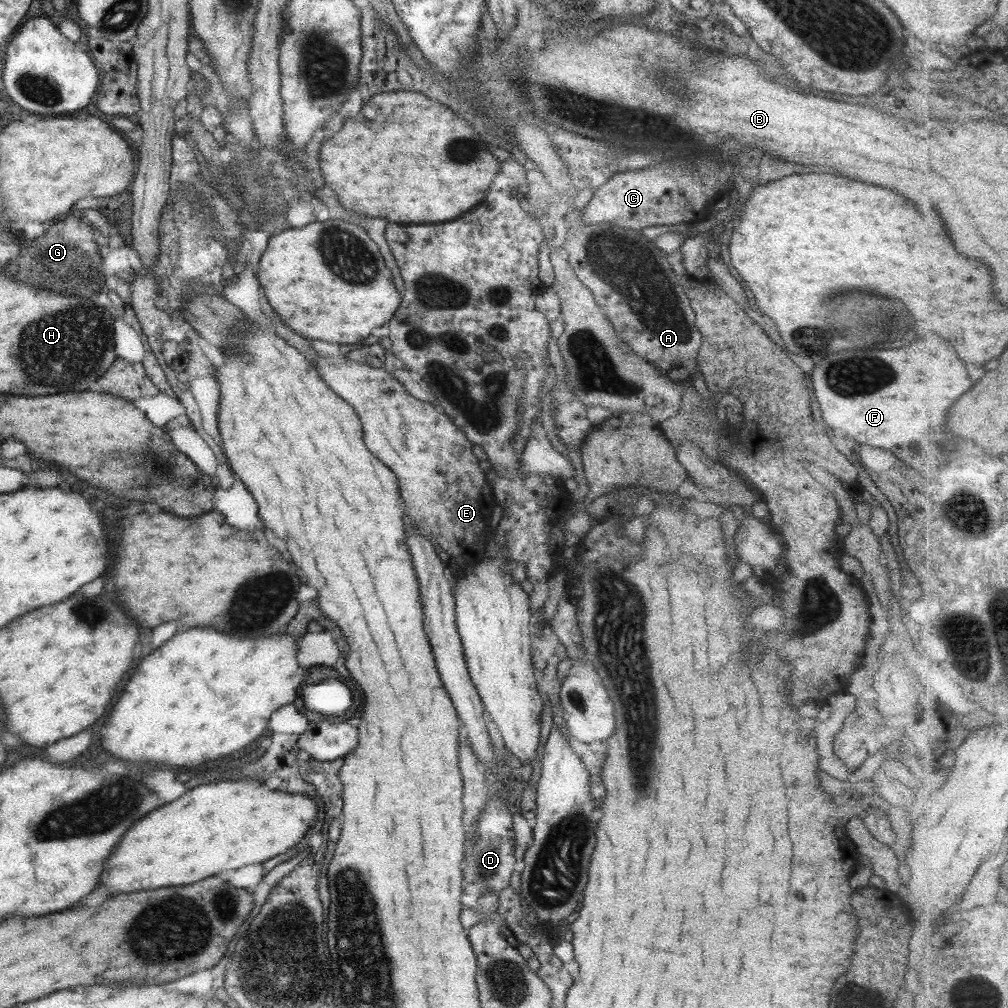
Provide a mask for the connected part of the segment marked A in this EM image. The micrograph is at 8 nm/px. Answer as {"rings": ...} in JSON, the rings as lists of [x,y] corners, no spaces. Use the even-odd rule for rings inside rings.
{"rings":[[[563,207],[561,212],[567,228],[566,241],[561,251],[576,279],[590,290],[595,304],[601,307],[602,315],[610,322],[616,336],[637,357],[649,362],[659,375],[675,383],[692,380],[697,365],[697,351],[703,343],[702,336],[694,324],[694,311],[690,307],[688,293],[678,283],[667,254],[661,252],[653,241],[643,237],[641,231],[619,228],[611,223],[608,228],[603,224],[601,230],[589,224],[581,224],[582,209]]]}

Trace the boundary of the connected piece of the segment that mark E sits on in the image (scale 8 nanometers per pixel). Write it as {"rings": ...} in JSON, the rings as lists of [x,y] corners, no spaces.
{"rings":[[[318,354],[315,370],[331,391],[355,411],[365,448],[397,477],[406,520],[417,533],[429,540],[437,558],[444,564],[450,583],[455,583],[462,568],[482,560],[488,543],[485,531],[496,506],[485,473],[479,469],[478,460],[471,452],[472,444],[440,409],[411,397],[403,385],[384,369],[357,364],[345,355],[332,358]]]}

